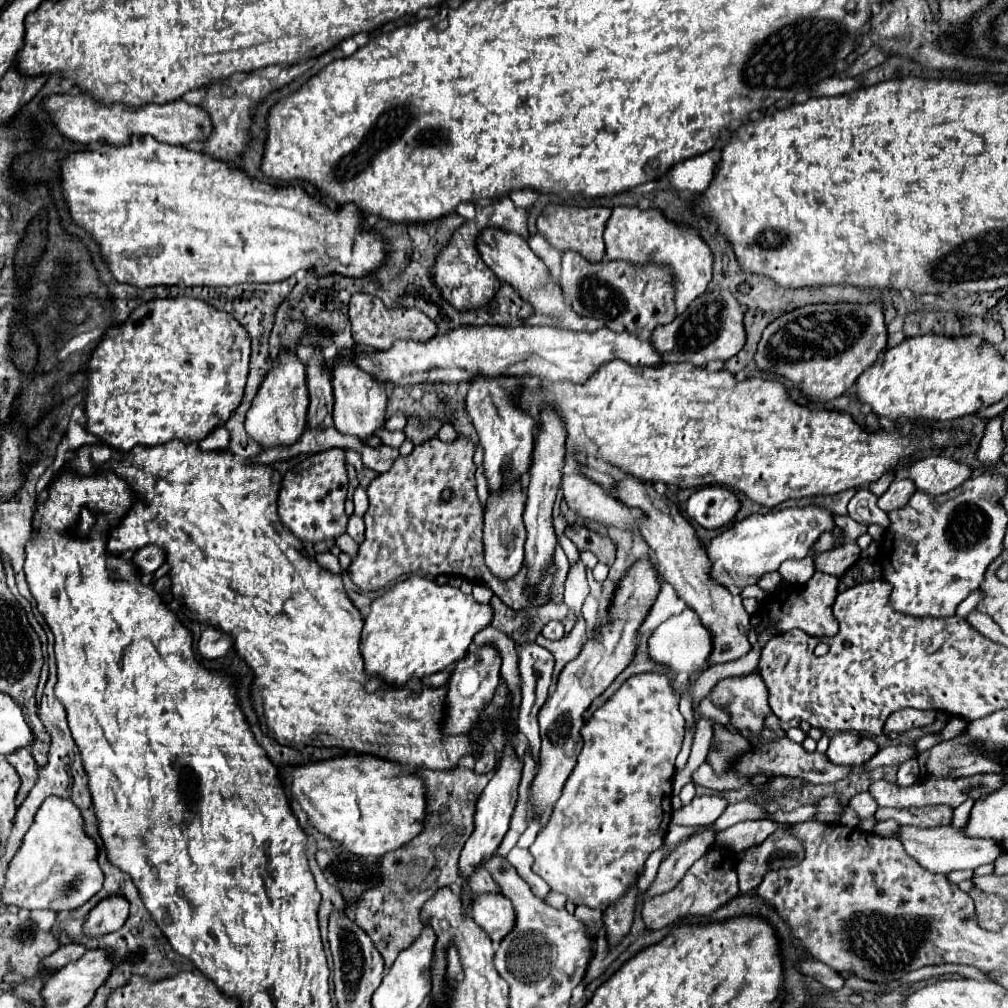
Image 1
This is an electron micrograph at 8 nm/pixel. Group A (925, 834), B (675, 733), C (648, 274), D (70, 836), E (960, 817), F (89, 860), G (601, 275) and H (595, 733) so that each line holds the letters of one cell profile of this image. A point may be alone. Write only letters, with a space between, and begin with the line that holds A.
A
B H
C G
D F
E

